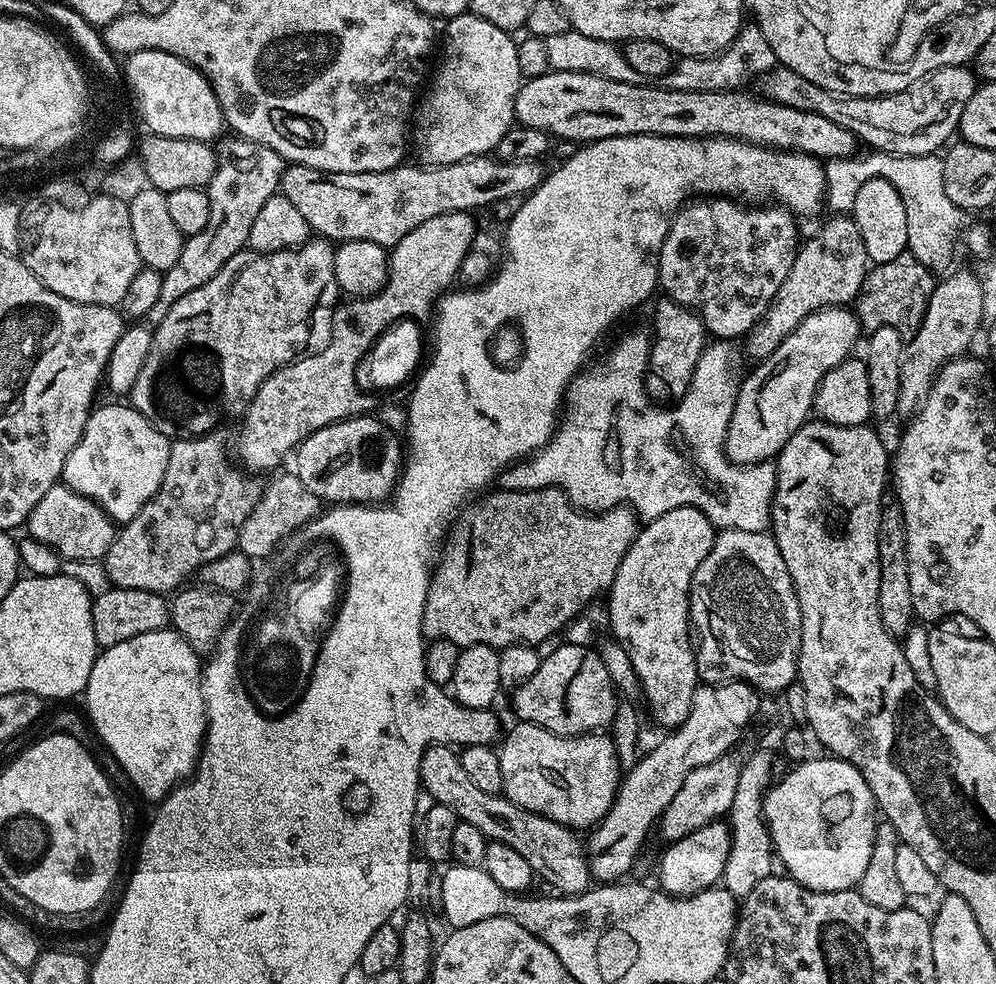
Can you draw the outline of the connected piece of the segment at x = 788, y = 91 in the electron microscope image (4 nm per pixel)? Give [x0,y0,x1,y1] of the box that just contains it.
[762,66,978,156]

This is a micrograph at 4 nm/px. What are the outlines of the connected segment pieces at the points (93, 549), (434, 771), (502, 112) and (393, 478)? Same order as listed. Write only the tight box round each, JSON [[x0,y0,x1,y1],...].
[[27,482,118,561],[420,744,590,896],[414,10,522,168],[294,414,402,505]]

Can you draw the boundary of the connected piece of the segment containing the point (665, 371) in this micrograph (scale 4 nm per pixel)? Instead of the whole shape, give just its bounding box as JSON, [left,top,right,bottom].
[648,299,710,402]

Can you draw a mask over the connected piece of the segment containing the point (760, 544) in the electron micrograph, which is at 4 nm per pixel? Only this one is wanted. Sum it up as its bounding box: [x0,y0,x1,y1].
[688,528,802,694]

